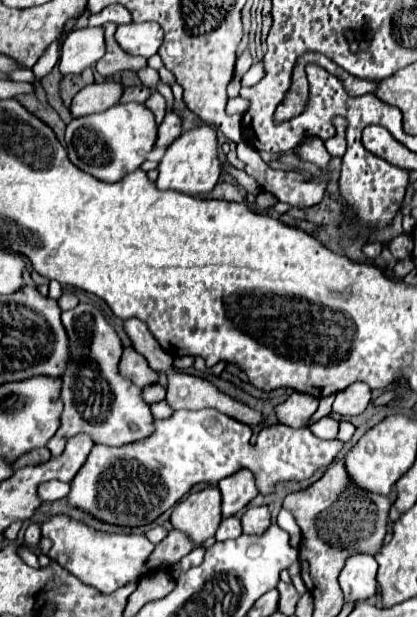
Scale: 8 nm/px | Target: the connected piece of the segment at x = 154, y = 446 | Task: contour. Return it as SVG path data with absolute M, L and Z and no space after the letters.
M174 410L170 418L156 420L154 432L142 440L130 442L120 448L96 444L94 450L88 454L86 464L76 474L74 482L70 484L72 490L68 494L70 504L88 510L96 518L120 524L120 526L144 526L154 522L162 512L172 508L186 496L192 486L196 484L210 484L216 486L222 478L236 474L240 468L248 468L256 478L256 488L260 494L274 494L278 484L286 482L302 482L312 478L320 468L326 468L334 462L334 458L344 448L342 440L322 440L310 432L310 428L290 428L284 424L264 426L258 432L256 444L250 442L252 428L236 418L230 418L218 410Z

